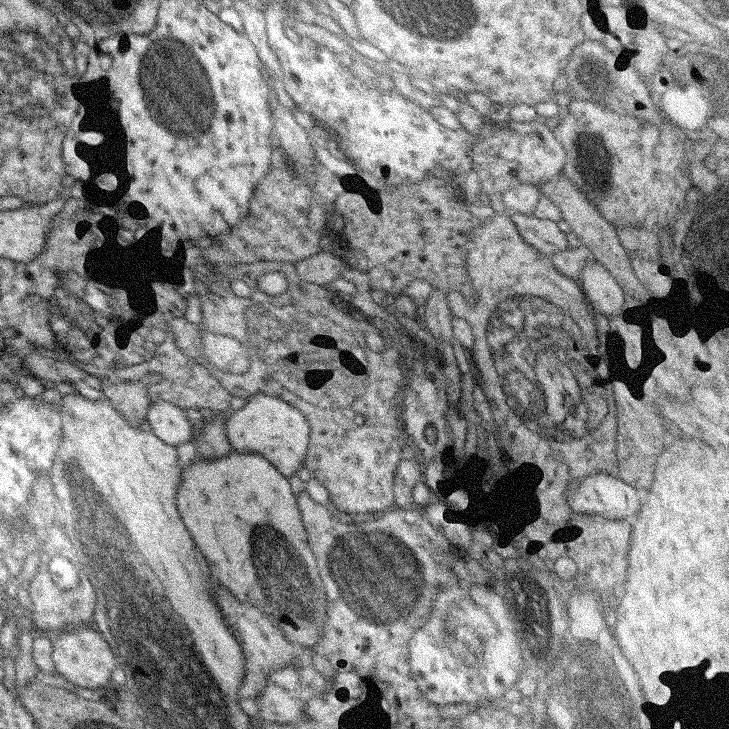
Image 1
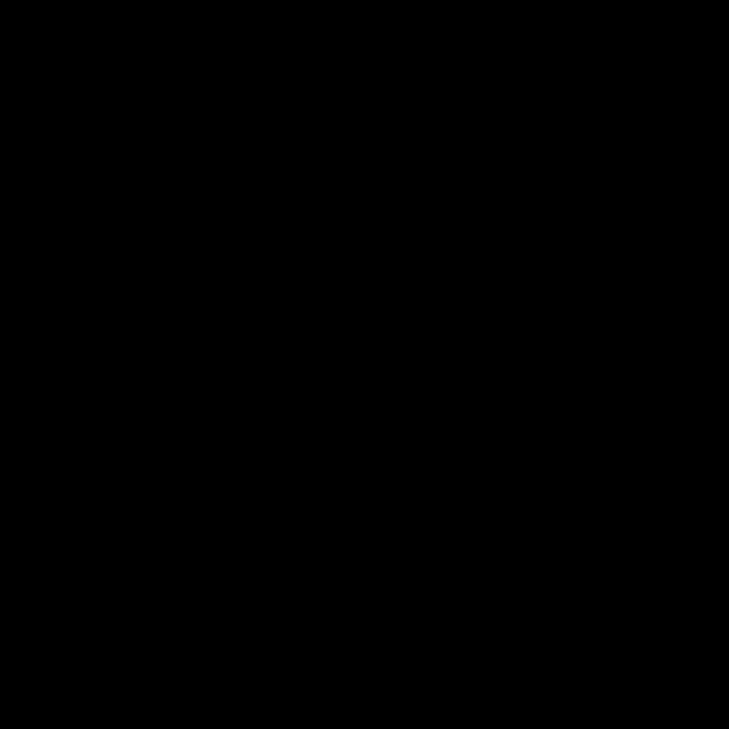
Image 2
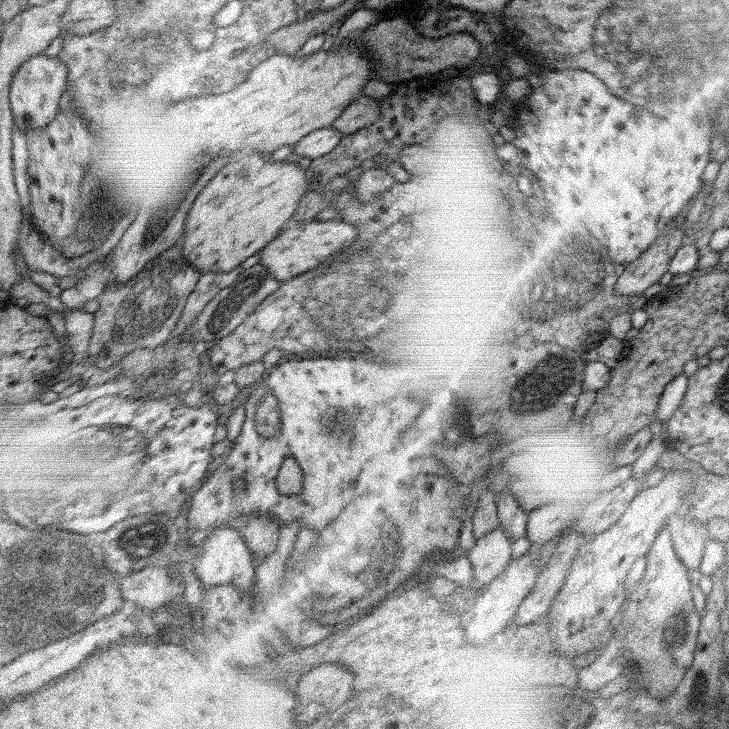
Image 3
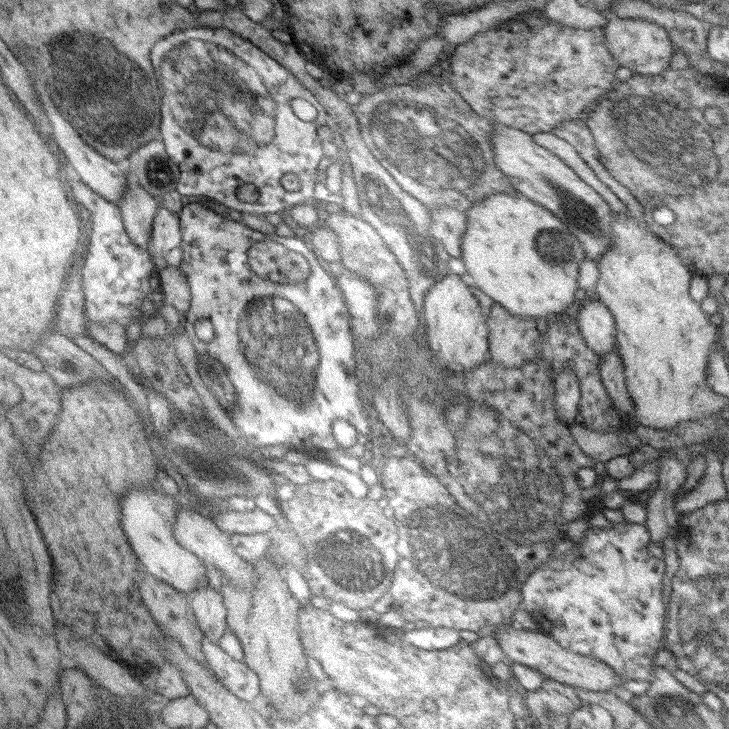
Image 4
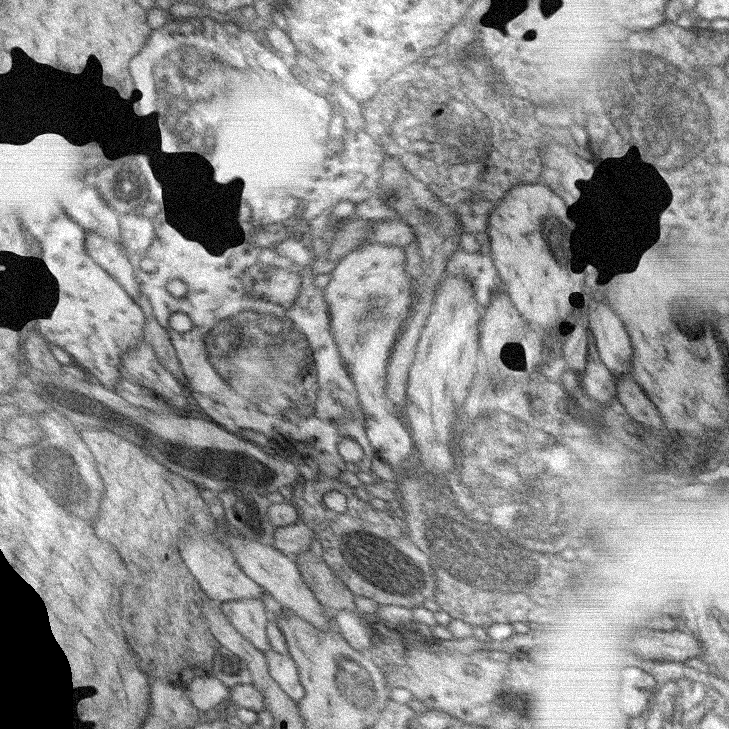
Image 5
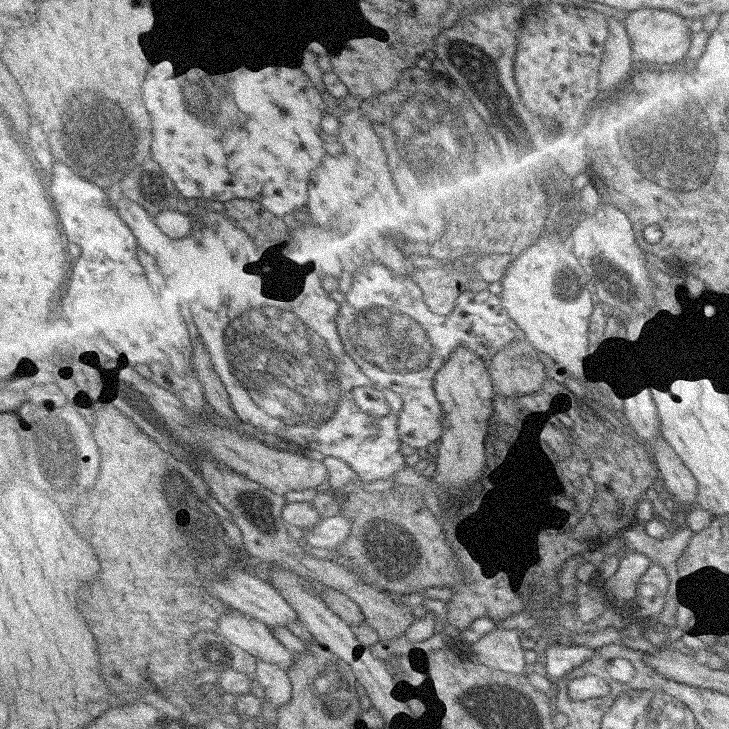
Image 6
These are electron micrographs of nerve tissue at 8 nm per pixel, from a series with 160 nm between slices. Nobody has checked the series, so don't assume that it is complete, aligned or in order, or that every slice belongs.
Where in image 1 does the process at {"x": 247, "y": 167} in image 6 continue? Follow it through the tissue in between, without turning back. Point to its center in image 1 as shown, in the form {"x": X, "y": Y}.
{"x": 468, "y": 649}

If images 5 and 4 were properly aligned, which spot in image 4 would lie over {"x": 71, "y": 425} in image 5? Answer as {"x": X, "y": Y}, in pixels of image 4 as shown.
{"x": 64, "y": 397}

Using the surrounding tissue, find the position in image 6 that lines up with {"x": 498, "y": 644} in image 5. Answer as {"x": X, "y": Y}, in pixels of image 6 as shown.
{"x": 464, "y": 638}

